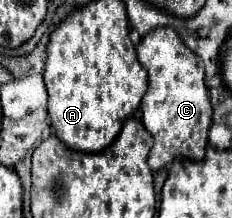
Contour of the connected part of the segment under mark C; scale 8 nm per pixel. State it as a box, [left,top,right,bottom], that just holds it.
[136,27,212,171]

